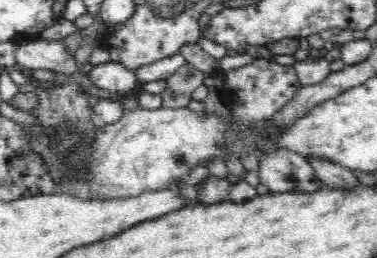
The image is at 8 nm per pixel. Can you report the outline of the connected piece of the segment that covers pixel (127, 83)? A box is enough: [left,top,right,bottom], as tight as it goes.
[88,61,138,97]

